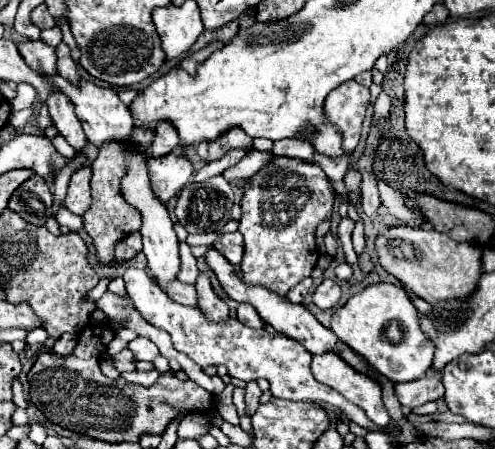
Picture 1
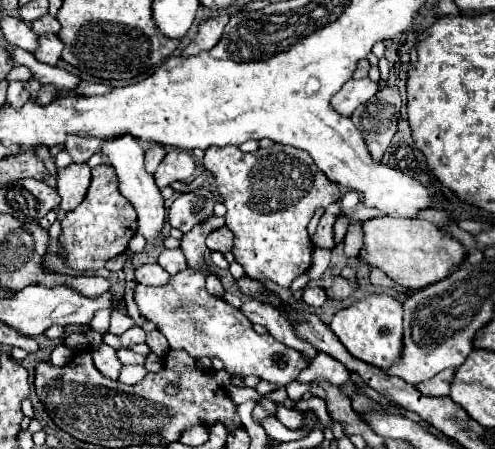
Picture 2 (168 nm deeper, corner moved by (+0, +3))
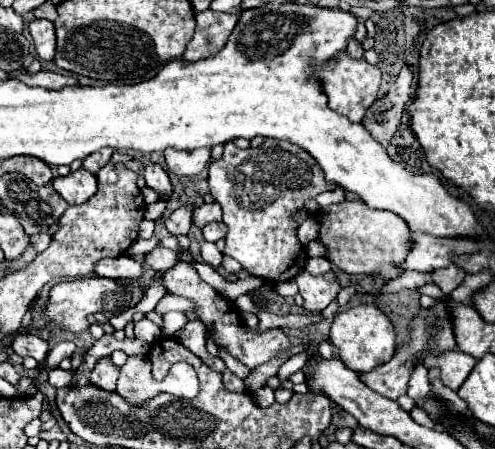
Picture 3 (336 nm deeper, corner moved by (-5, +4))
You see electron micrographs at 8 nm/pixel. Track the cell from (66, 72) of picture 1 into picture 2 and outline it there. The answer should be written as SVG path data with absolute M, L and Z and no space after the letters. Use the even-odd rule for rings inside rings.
M53 34L39 36L39 38L41 38L41 46L39 46L35 58L49 66L55 66L61 60L61 52L63 52L65 44L59 40L59 36L53 36Z

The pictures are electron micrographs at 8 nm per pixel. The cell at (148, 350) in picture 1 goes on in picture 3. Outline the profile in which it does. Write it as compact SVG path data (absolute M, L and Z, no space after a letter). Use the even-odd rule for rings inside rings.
M142 319L142 321L136 321L134 323L134 335L142 341L148 341L148 343L154 343L160 339L162 331L156 323L152 323L150 319Z

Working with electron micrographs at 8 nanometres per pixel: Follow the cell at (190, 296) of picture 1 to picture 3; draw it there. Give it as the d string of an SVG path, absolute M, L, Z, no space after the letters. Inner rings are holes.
M126 255L114 259L102 259L94 267L94 275L110 279L138 279L142 275L142 265Z

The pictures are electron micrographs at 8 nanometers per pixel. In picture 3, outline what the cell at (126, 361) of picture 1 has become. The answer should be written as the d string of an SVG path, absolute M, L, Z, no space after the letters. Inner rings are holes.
M108 357L100 359L90 375L90 383L104 389L104 391L114 391L116 379L118 379L118 367L114 367Z

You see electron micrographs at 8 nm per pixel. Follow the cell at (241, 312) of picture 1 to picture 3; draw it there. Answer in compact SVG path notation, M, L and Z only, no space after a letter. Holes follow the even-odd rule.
M294 279L277 283L275 292L280 296L294 296L299 292L298 286Z

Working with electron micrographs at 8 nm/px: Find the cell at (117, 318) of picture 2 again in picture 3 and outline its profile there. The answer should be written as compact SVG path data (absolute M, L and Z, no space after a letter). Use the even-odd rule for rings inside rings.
M130 356L120 369L116 393L130 405L142 407L146 401L164 391L164 383L153 378L150 361L145 356Z

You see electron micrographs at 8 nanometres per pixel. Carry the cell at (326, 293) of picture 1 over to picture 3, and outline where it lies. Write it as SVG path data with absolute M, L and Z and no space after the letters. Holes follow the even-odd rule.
M302 271L298 273L296 283L300 287L300 295L304 297L304 309L308 313L324 311L340 291L340 283L334 271L328 271L324 275L310 275L308 271Z

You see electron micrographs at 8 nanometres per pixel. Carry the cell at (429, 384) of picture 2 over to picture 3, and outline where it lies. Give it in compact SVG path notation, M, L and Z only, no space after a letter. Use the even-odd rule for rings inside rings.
M448 351L438 357L428 357L428 361L424 361L424 365L438 365L442 383L456 391L466 381L466 377L470 375L470 371L474 369L476 363L478 363L478 359L474 359L462 351Z

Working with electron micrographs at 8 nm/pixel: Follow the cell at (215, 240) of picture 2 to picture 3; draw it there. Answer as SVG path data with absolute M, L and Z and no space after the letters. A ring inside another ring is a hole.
M206 223L202 227L202 235L206 241L218 241L222 237L226 237L226 225L224 223Z

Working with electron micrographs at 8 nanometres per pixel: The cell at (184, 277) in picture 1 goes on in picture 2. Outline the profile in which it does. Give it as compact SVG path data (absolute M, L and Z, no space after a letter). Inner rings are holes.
M163 250L159 256L159 264L169 272L169 274L177 274L181 270L187 268L185 256L181 250Z

